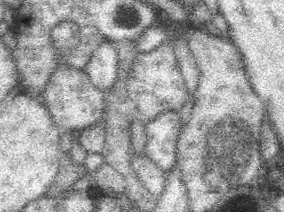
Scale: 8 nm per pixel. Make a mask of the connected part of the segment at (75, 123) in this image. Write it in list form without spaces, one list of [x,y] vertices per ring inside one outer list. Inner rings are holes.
[[[61,65],[54,72],[44,93],[45,108],[51,113],[53,122],[60,130],[80,133],[91,124],[102,122],[104,118],[104,95],[93,87],[87,73],[81,70],[69,69]]]

